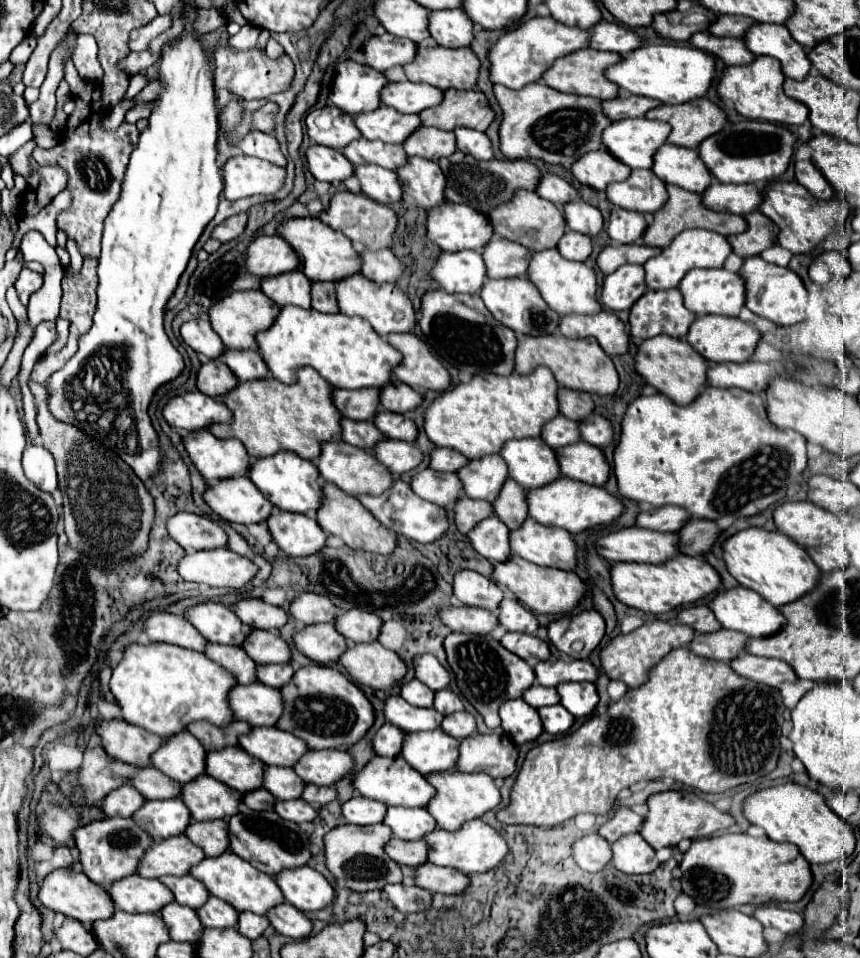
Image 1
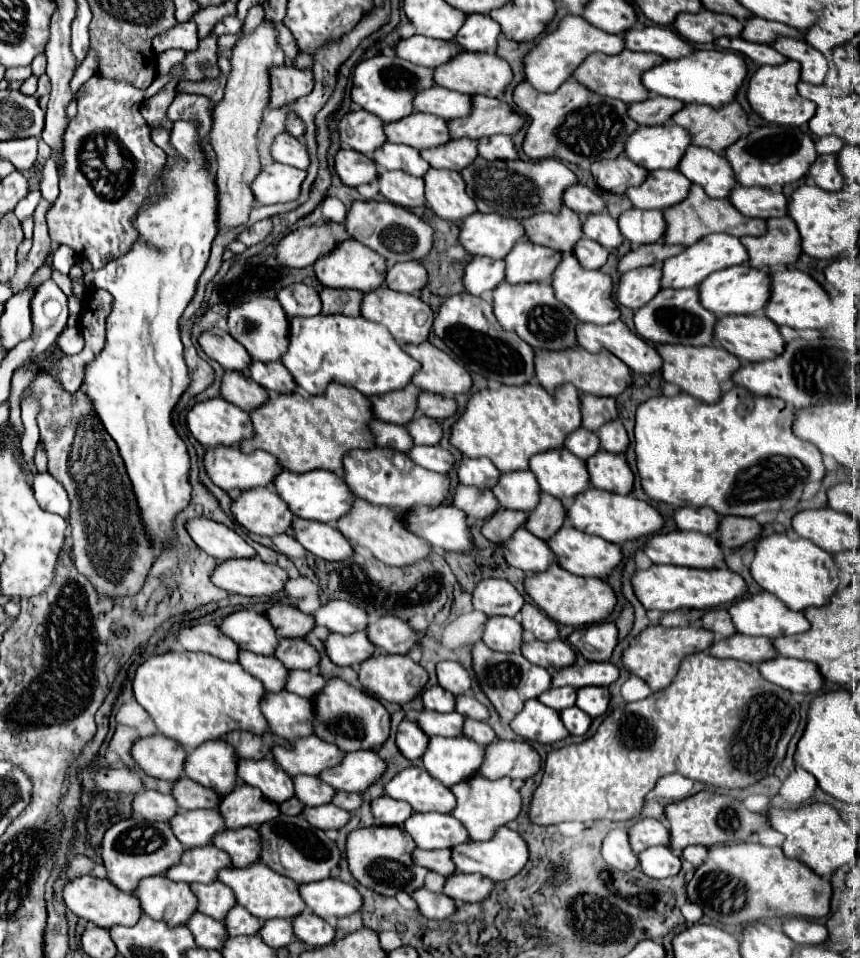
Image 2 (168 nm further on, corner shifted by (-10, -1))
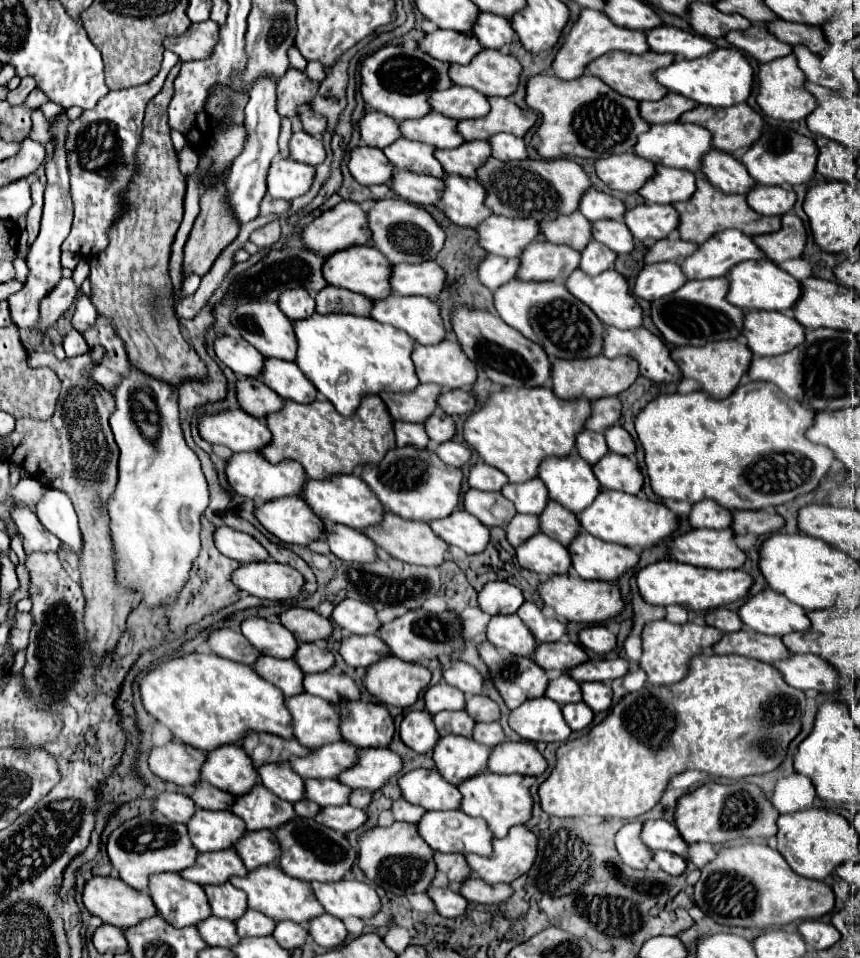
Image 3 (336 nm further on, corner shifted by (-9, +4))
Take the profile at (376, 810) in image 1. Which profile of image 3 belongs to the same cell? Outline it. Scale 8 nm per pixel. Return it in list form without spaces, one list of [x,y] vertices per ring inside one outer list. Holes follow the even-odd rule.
[[[399,798],[393,802],[391,806],[391,812],[393,812],[393,818],[395,820],[403,820],[403,822],[413,822],[417,824],[419,818],[425,814],[423,808],[415,806],[415,804],[409,804],[405,798]]]

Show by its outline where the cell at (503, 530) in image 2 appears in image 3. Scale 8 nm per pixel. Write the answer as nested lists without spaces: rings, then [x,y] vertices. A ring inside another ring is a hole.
[[[515,514],[515,518],[505,526],[505,532],[511,546],[519,546],[523,540],[531,538],[533,532],[539,532],[539,518],[533,514]]]

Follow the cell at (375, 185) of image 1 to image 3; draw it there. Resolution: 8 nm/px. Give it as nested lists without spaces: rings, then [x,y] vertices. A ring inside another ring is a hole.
[[[395,170],[389,188],[403,200],[415,202],[421,206],[427,204],[437,204],[439,194],[443,194],[443,182],[433,176],[423,176],[407,170]]]

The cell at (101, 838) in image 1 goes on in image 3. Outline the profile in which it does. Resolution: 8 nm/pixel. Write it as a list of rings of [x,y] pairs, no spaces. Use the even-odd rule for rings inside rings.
[[[151,814],[149,818],[137,816],[129,822],[123,822],[117,830],[111,832],[107,842],[107,854],[119,878],[139,892],[147,890],[151,874],[181,872],[183,868],[189,868],[191,864],[195,864],[195,858],[197,858],[195,846],[187,836],[185,824],[171,822],[159,814]]]

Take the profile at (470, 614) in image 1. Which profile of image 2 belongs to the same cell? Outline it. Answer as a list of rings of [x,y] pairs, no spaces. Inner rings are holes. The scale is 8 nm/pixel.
[[[490,617],[482,641],[494,651],[518,653],[522,645],[522,625],[512,617]]]

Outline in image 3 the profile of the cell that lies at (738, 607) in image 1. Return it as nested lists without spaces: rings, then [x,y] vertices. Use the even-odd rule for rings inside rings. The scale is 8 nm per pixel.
[[[765,588],[763,592],[747,598],[737,614],[745,628],[761,634],[783,636],[809,628],[805,610],[771,588]]]

